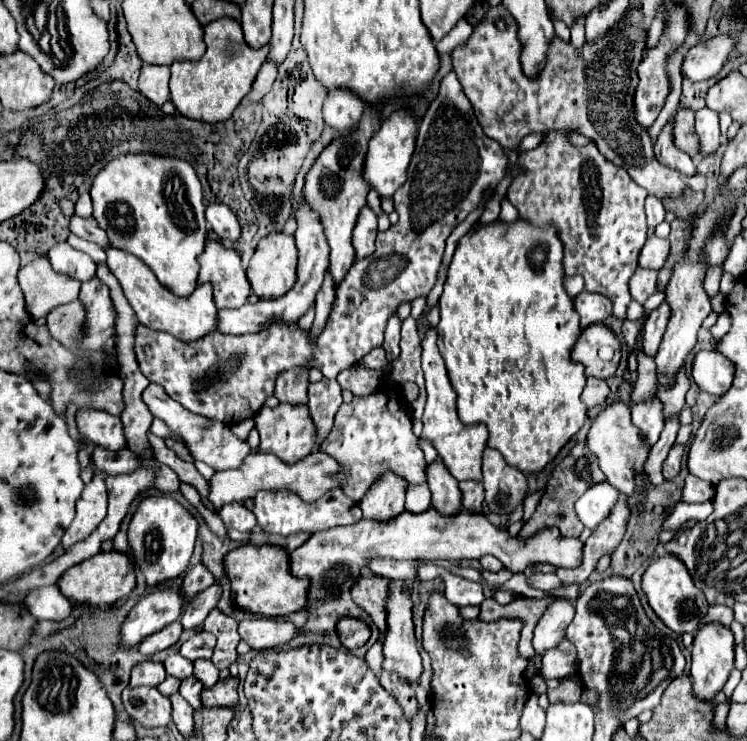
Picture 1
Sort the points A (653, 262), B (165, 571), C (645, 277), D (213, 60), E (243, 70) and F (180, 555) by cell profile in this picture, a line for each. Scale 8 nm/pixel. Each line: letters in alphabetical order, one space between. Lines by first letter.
A
B F
C
D E

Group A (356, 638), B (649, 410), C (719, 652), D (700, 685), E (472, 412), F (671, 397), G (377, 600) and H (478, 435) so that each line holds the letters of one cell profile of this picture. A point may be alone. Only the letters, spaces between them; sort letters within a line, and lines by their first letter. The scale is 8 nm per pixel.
A
B
C D
E
F
G
H

